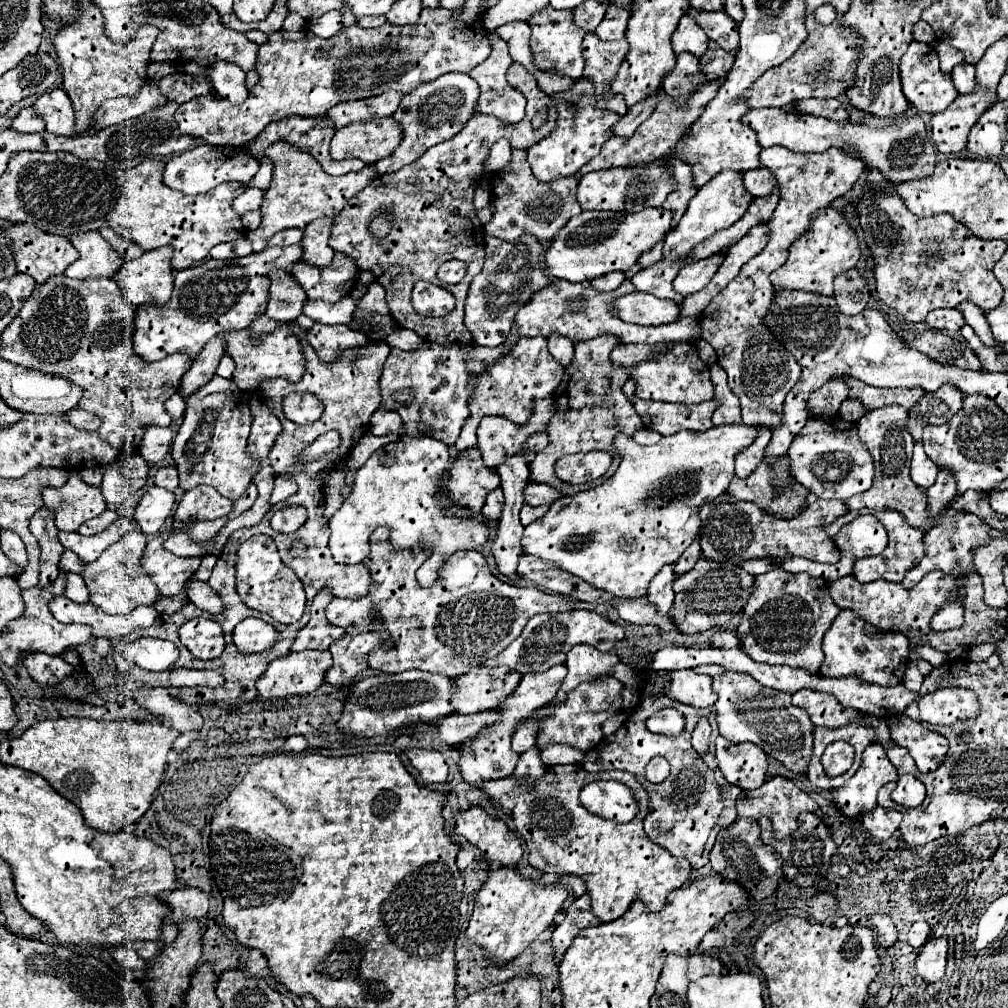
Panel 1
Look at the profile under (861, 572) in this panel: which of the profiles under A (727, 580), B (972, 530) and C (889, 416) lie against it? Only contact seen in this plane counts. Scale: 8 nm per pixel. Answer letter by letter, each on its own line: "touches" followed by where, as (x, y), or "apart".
A: apart
B: touches (921, 557)
C: touches (901, 514)

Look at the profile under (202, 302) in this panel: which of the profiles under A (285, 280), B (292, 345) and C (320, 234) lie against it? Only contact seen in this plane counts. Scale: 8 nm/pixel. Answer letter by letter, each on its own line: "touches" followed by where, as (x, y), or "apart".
A: touches (270, 284)
B: touches (233, 330)
C: touches (301, 251)

